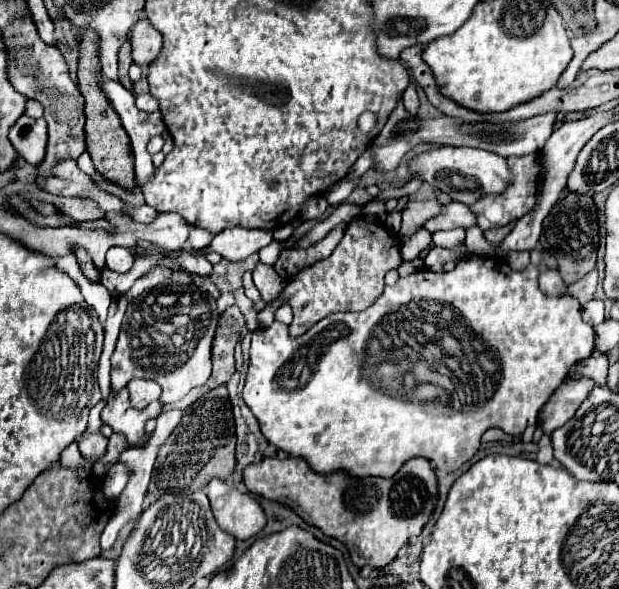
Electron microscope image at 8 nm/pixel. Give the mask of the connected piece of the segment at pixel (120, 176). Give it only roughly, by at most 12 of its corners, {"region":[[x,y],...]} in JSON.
{"region":[[100,38],[78,40],[86,150],[96,170],[132,188],[128,134],[100,86]]}

